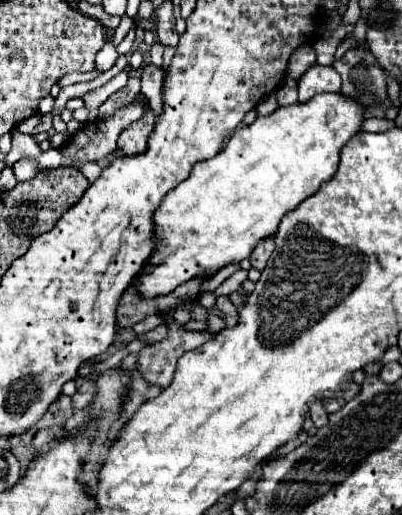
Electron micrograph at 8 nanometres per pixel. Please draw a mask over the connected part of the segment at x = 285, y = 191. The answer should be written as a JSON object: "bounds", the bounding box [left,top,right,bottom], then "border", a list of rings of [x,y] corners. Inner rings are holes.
{"bounds":[139,93,365,297],"border":[[[321,93],[321,95],[315,95],[311,101],[307,103],[295,103],[295,105],[287,105],[287,107],[279,107],[275,113],[267,115],[267,117],[257,117],[251,125],[245,125],[241,129],[237,129],[233,133],[233,137],[229,139],[229,143],[225,145],[225,149],[221,153],[217,153],[215,157],[211,159],[205,159],[205,161],[199,161],[193,165],[189,177],[185,181],[181,181],[171,193],[167,193],[167,197],[161,201],[159,209],[155,211],[155,225],[159,225],[159,249],[155,249],[155,253],[151,253],[149,257],[149,267],[143,269],[143,277],[139,277],[139,293],[143,293],[143,297],[159,297],[163,293],[171,293],[171,289],[175,289],[177,285],[189,281],[189,277],[203,277],[203,273],[217,273],[221,267],[233,263],[233,261],[241,261],[245,257],[251,255],[253,247],[257,245],[257,241],[261,241],[263,237],[271,237],[275,235],[283,215],[291,209],[295,209],[303,199],[311,197],[321,183],[329,181],[335,171],[337,171],[337,165],[339,165],[339,153],[343,149],[343,145],[353,139],[359,131],[361,131],[361,125],[363,125],[363,119],[365,119],[365,107],[359,105],[355,99],[351,97],[343,97],[343,93]]]}

